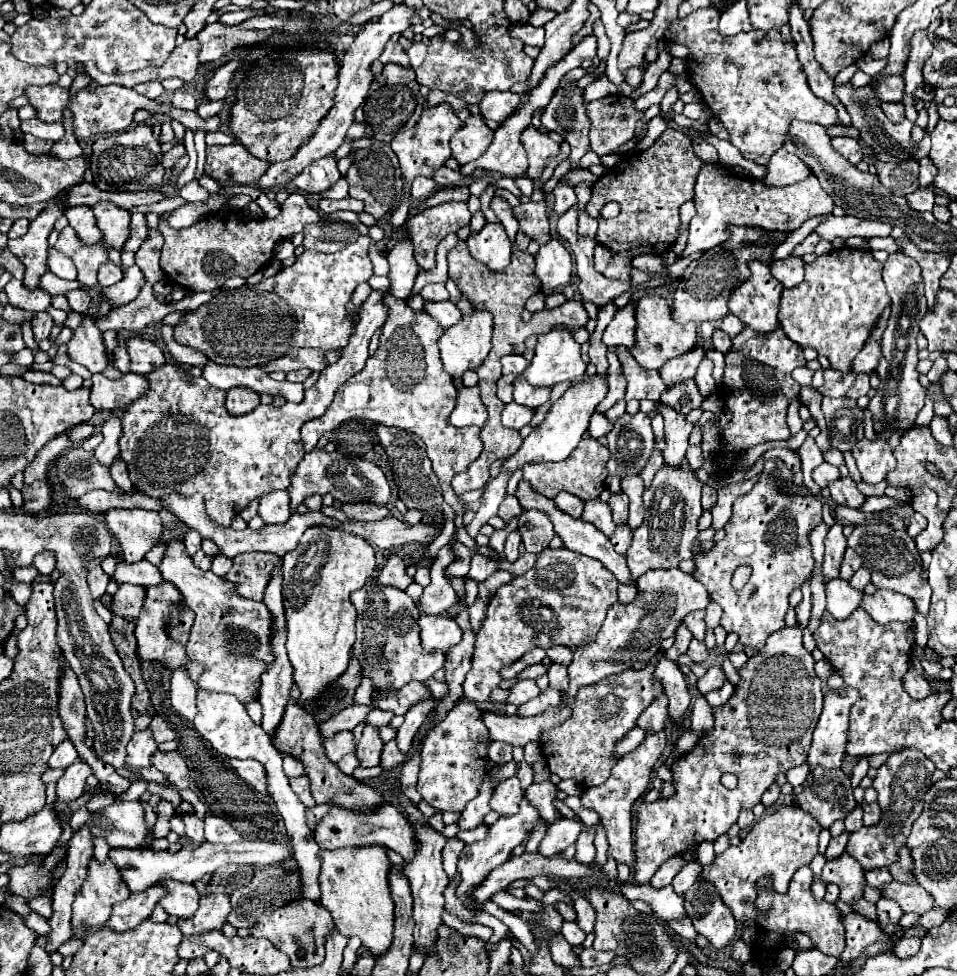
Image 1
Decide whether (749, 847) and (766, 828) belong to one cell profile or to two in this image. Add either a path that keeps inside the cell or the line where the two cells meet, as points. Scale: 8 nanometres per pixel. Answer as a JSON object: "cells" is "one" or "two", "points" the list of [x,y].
{"cells":"one","points":[[753,835]]}

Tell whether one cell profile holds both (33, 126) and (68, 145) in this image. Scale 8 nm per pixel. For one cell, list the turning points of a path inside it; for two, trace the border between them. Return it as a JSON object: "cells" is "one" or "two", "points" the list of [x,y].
{"cells":"two","points":[[53,142],[58,141],[61,139],[61,137],[63,137],[63,123]]}

